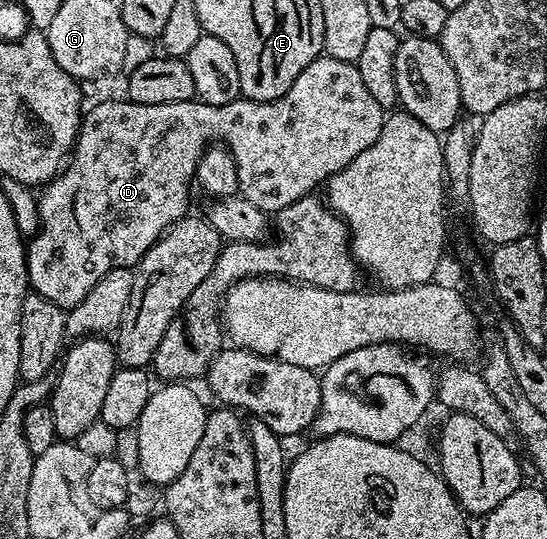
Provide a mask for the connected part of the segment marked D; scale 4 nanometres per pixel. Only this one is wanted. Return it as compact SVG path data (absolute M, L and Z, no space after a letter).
M325 55L317 57L300 79L292 83L290 90L275 101L239 99L227 105L205 105L197 99L159 105L141 105L129 99L102 101L83 116L74 152L62 172L38 197L40 228L29 238L26 247L29 288L68 311L84 300L108 271L137 266L162 234L187 216L190 181L192 185L198 160L215 143L225 145L236 159L238 193L256 203L267 215L276 215L302 197L311 196L318 184L329 182L360 151L372 147L380 135L383 120L384 111L372 99L368 87L364 87L357 64Z

